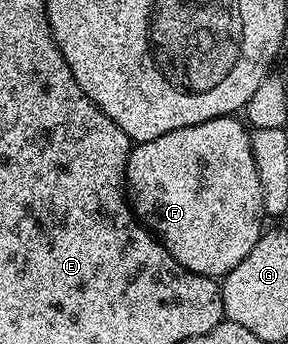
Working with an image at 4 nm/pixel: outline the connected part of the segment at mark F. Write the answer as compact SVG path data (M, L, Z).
M236 115L211 118L195 126L171 130L171 134L151 138L151 142L133 144L125 171L127 196L137 219L161 241L175 262L195 274L214 278L224 278L239 266L239 262L243 262L243 258L247 258L247 254L251 254L263 231L261 223L267 220L263 186L259 182L253 153L253 138L250 129L237 119Z

